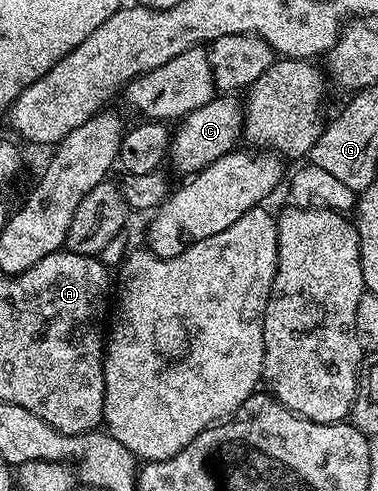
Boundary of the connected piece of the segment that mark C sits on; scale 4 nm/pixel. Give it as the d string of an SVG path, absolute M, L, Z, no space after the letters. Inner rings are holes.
M215 96L208 104L204 104L204 108L196 108L196 112L186 115L177 123L176 129L173 131L170 140L170 149L168 151L169 165L174 165L174 170L181 176L189 176L197 174L203 170L208 164L212 164L216 160L220 160L220 156L229 154L231 150L239 145L242 138L242 112L244 109L243 103L238 102L234 96Z

